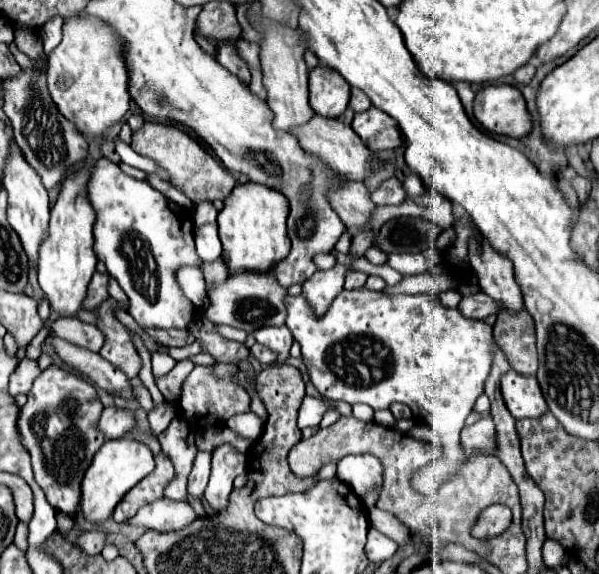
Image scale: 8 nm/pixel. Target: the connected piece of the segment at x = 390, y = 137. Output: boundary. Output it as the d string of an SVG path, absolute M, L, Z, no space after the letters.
M370 107L364 113L356 113L352 121L352 129L368 145L368 149L376 153L394 151L404 141L396 121L376 107Z

